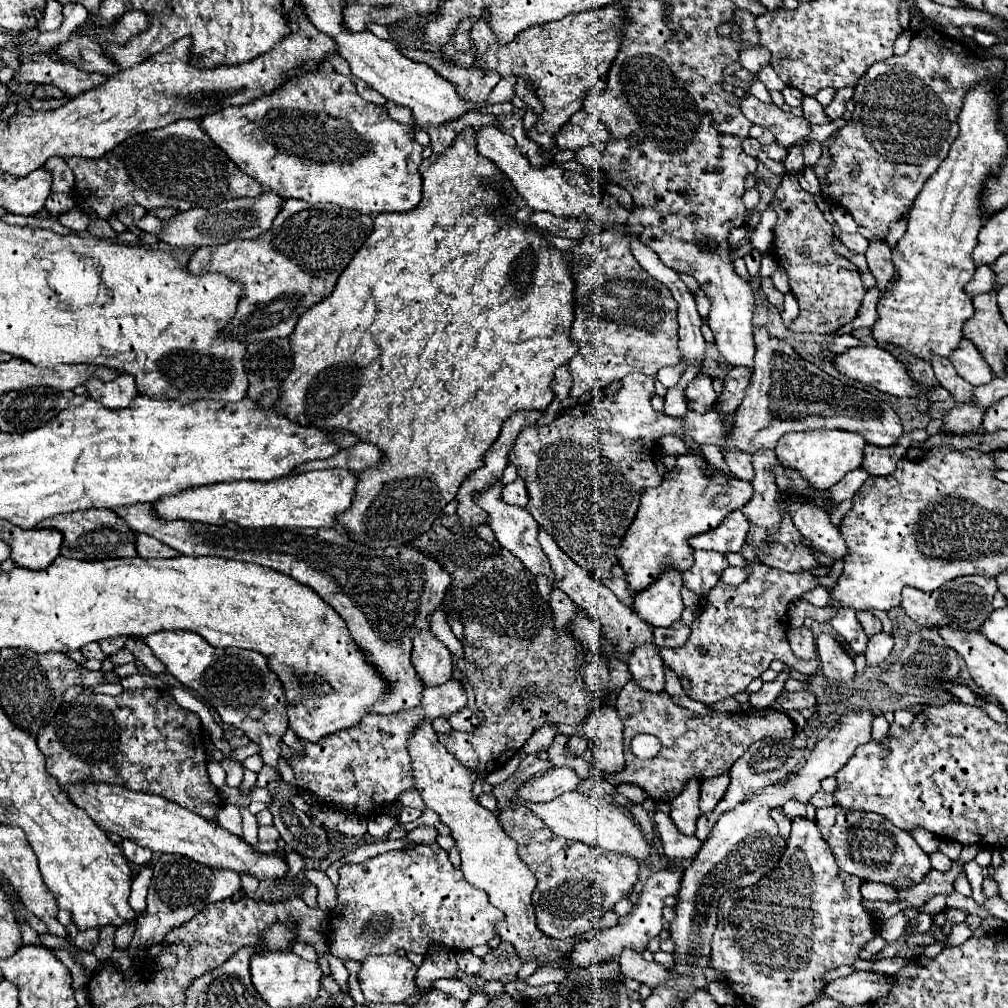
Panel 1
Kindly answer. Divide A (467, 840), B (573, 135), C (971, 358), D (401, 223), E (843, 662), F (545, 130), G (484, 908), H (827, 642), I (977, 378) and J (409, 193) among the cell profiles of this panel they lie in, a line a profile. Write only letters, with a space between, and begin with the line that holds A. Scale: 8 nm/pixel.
A
B
C I
D
E H
F
G
J

